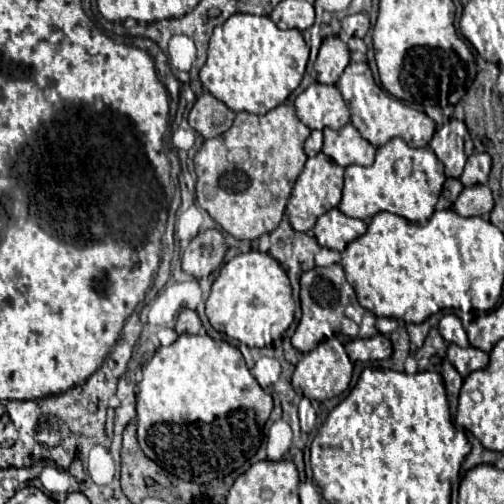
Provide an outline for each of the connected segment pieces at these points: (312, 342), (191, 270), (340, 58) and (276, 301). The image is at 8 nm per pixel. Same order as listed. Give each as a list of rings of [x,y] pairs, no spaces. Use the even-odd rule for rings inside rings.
[[[329,265],[329,267],[315,267],[301,277],[301,309],[303,317],[297,325],[295,335],[291,337],[291,343],[297,351],[309,353],[313,347],[317,347],[319,341],[331,337],[341,339],[345,343],[347,339],[363,339],[377,335],[375,327],[375,315],[371,311],[365,311],[355,297],[353,287],[349,285],[343,267],[341,265]]]
[[[207,229],[199,235],[195,235],[189,243],[189,247],[183,253],[183,271],[193,275],[195,279],[211,275],[225,257],[227,243],[221,231]]]
[[[329,37],[321,43],[321,49],[319,49],[313,69],[317,73],[319,83],[335,85],[347,65],[349,65],[347,43],[339,37]]]
[[[239,253],[219,269],[207,299],[207,317],[219,333],[249,347],[267,347],[287,331],[295,317],[289,277],[269,253]]]

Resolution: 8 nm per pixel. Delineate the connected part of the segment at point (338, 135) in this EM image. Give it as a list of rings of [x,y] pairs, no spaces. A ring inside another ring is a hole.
[[[347,123],[341,129],[323,129],[325,143],[323,143],[323,153],[331,157],[337,165],[347,167],[347,165],[363,165],[369,167],[373,165],[375,159],[375,147],[361,137],[361,133]]]

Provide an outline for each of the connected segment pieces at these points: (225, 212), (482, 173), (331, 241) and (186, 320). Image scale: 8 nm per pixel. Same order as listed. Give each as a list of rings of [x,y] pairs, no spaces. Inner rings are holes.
[[[281,103],[265,115],[255,115],[247,111],[237,113],[233,125],[225,133],[213,139],[205,139],[199,151],[195,153],[199,207],[203,207],[211,215],[211,219],[215,219],[235,239],[253,241],[259,239],[263,233],[271,233],[281,221],[293,183],[297,181],[307,161],[303,143],[309,137],[309,133],[311,129],[297,119],[295,109],[289,103]]]
[[[473,153],[467,159],[465,171],[461,175],[461,183],[465,187],[473,187],[473,185],[479,185],[479,183],[487,183],[489,171],[491,171],[491,157],[489,157],[489,153]]]
[[[331,209],[317,219],[313,231],[321,247],[343,251],[349,241],[361,237],[367,231],[367,223],[361,219],[347,217],[339,209]]]
[[[183,309],[177,317],[175,331],[181,335],[181,333],[199,333],[199,329],[201,329],[201,319],[197,317],[197,313],[191,309]]]

